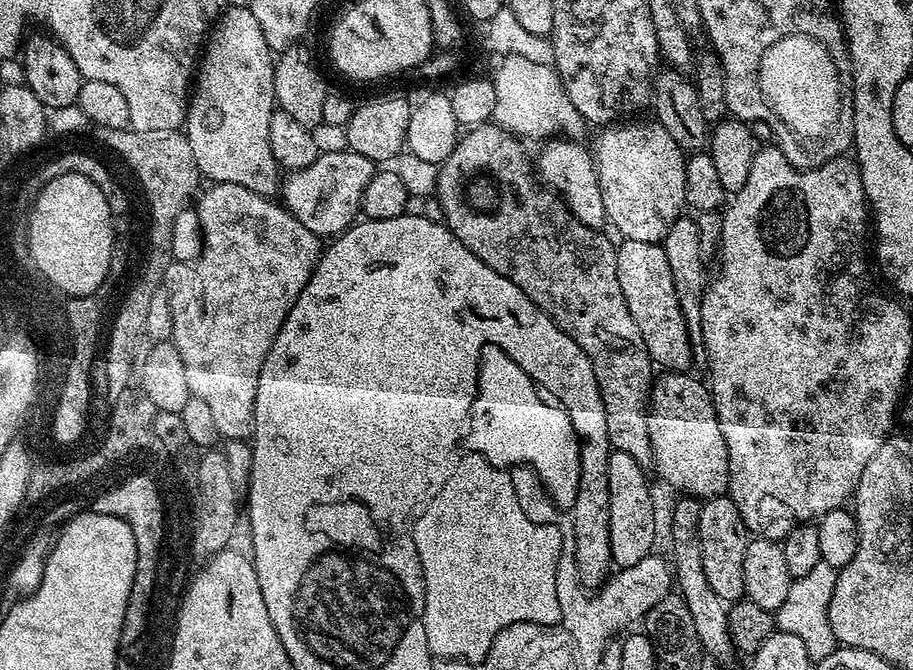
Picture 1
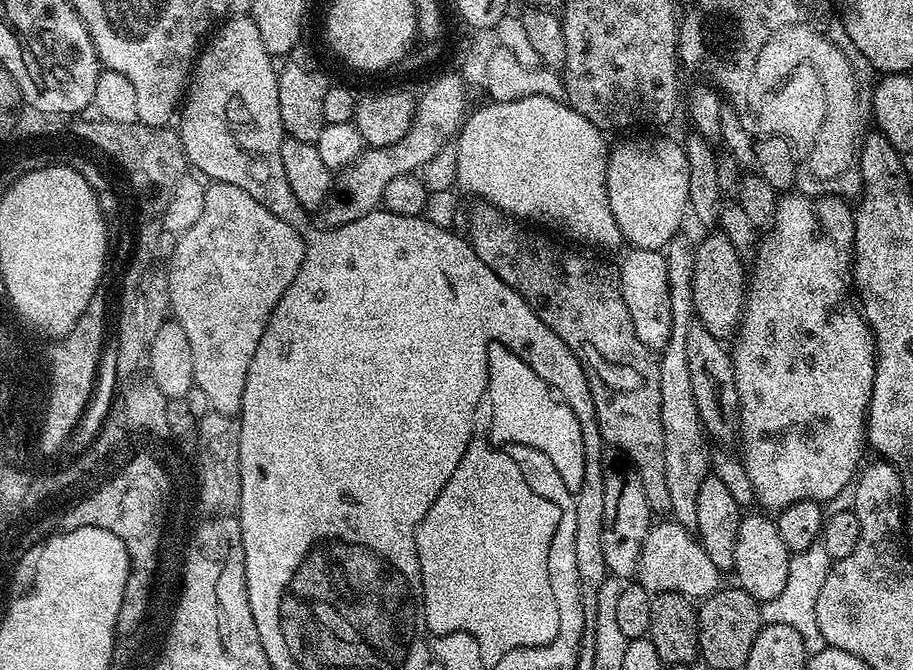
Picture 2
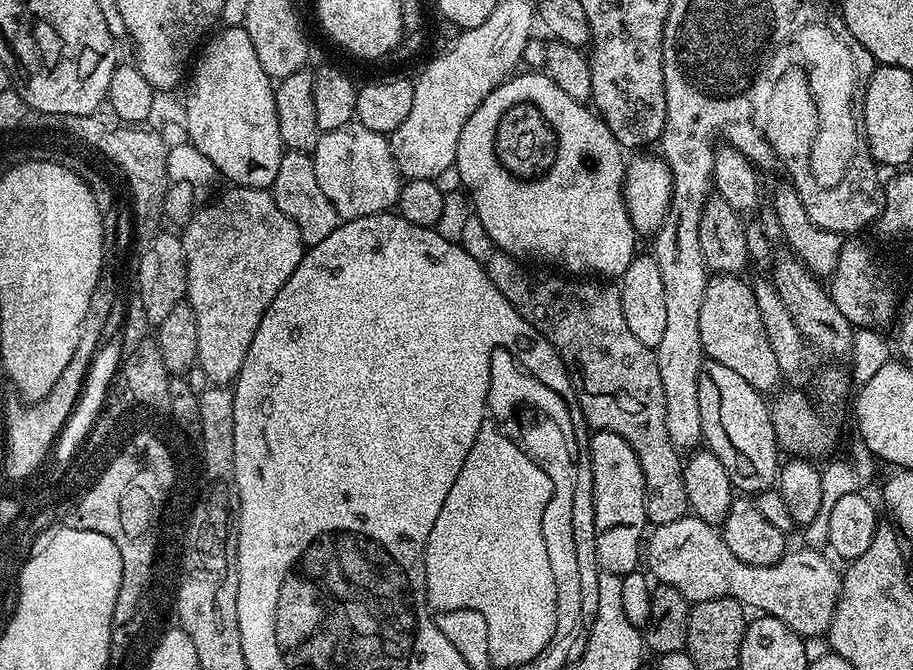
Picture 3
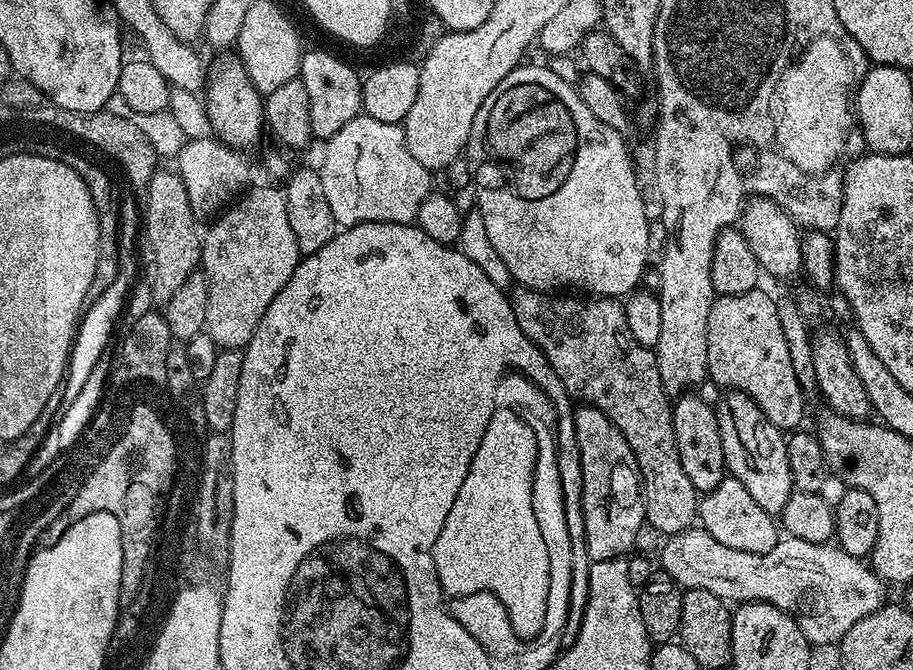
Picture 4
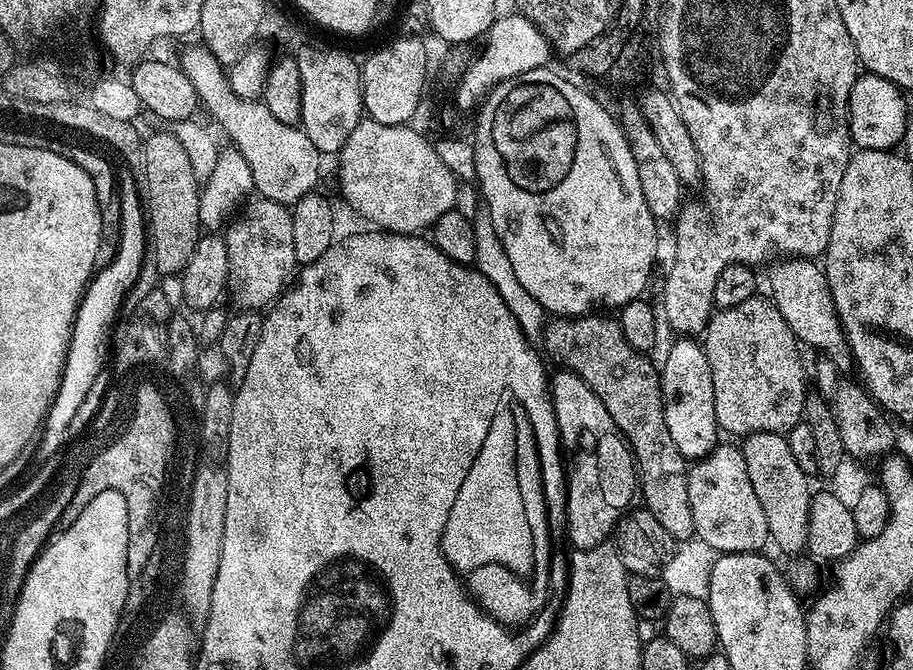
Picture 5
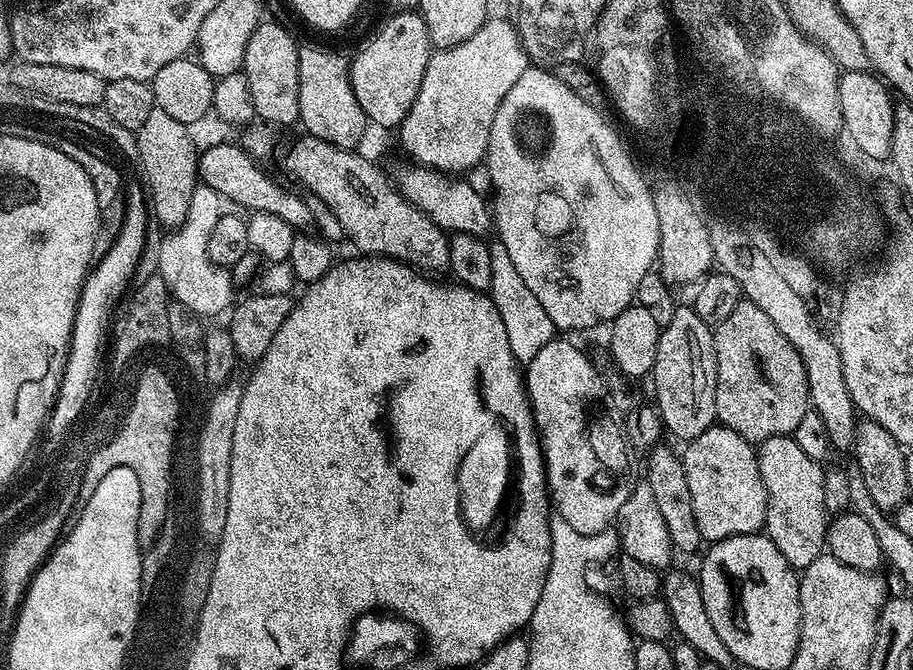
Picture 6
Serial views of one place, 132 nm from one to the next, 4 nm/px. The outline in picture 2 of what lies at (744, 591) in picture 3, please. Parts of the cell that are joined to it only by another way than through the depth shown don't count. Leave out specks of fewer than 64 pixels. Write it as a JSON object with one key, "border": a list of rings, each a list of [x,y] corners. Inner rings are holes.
{"border":[[[667,522],[668,524],[657,523],[655,526],[649,527],[648,536],[644,539],[642,546],[642,554],[640,555],[640,571],[638,573],[638,581],[644,588],[649,588],[649,593],[658,592],[677,592],[689,598],[707,598],[721,587],[722,576],[721,569],[714,566],[714,562],[710,560],[710,554],[706,554],[706,550],[701,546],[699,539],[689,529],[675,522]]]}

